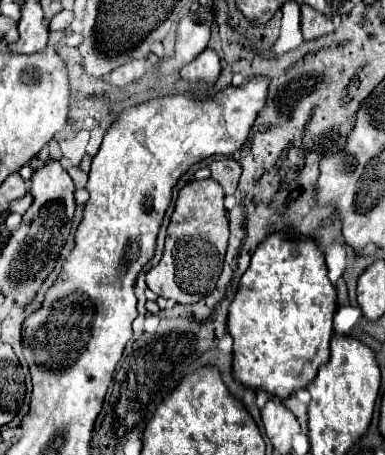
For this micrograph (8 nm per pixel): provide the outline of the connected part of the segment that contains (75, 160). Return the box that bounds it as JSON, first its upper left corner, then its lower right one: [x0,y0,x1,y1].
[58,134,88,166]

